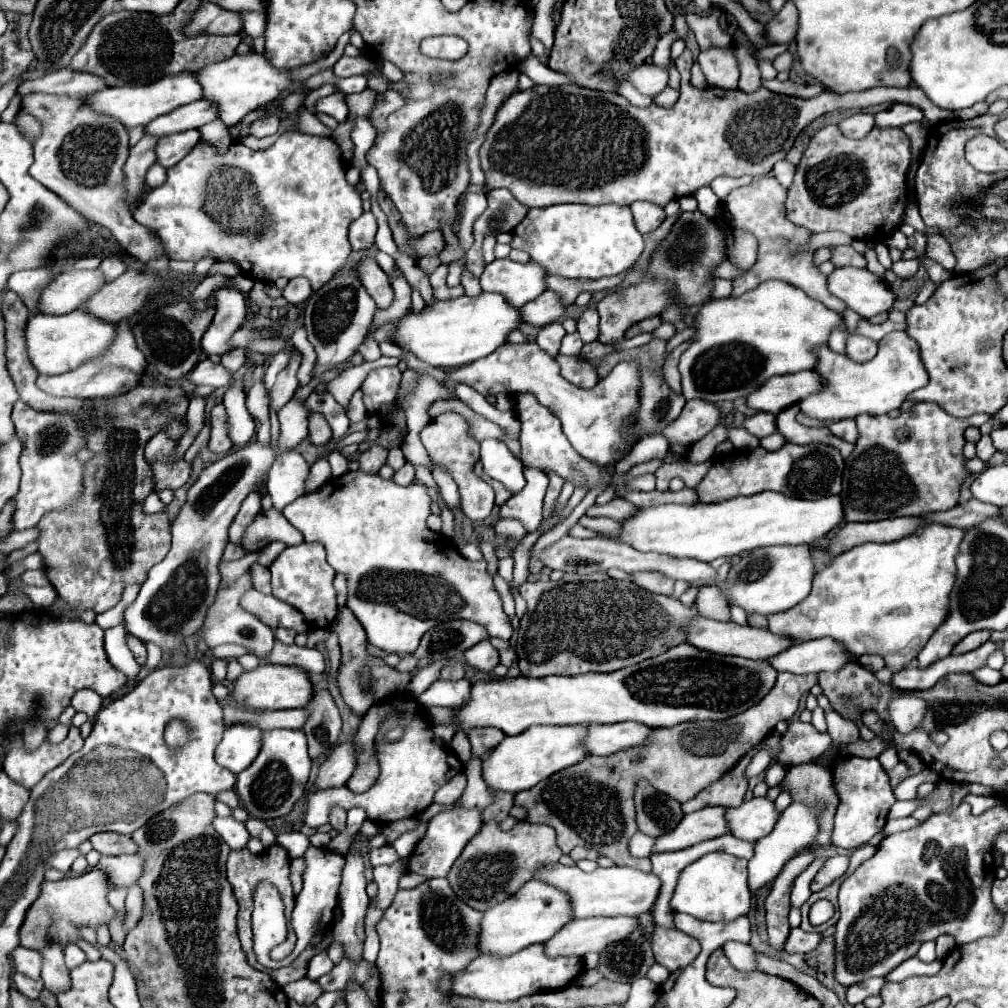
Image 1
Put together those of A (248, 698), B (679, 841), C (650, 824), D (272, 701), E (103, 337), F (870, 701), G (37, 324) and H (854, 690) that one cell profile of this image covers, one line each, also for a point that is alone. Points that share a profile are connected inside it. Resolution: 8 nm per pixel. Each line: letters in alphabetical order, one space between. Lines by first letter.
A D
B
C
E G
F H

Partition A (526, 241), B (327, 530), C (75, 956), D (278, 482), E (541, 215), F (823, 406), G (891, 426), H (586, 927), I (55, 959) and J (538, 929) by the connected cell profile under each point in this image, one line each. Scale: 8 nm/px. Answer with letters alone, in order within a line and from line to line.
A E
B
C
D
F
G
H
I
J

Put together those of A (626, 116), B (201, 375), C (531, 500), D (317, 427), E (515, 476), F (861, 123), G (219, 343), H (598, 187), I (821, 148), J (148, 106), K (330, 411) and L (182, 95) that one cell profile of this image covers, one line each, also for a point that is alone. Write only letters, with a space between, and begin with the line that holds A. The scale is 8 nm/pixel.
A H
B
C
D
E
F
G
I
J L
K

